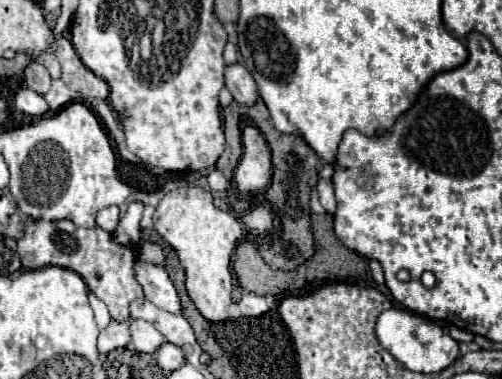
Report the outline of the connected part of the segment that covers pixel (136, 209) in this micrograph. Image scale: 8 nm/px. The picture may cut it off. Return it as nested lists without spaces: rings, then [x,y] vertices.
[[[133,201],[129,207],[127,207],[127,213],[125,217],[121,219],[119,227],[115,229],[113,233],[113,239],[119,243],[119,245],[135,245],[139,241],[139,221],[141,221],[141,215],[143,215],[143,203],[139,201]]]

